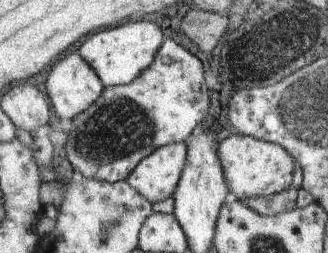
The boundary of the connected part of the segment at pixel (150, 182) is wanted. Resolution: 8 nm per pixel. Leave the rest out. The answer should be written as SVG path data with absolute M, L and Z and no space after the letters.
M187 142L159 147L129 176L130 185L154 205L168 199L181 181L188 153Z

